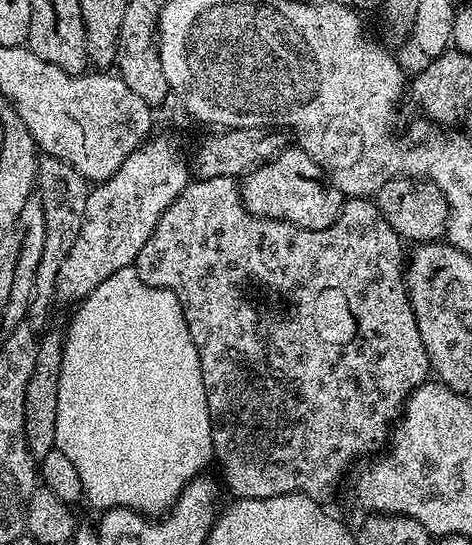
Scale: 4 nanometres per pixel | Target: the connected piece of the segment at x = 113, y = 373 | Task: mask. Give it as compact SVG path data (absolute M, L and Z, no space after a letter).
M130 267L123 271L115 271L111 279L103 279L91 295L76 306L77 314L73 317L69 329L65 333L63 347L63 367L59 371L59 407L55 415L55 448L63 451L67 459L79 471L79 483L84 500L90 501L97 511L107 509L134 509L146 515L161 515L173 508L177 497L186 485L198 476L211 462L213 456L213 439L209 436L209 408L207 395L203 391L203 375L199 367L199 355L195 351L195 343L191 343L191 335L187 331L187 323L183 315L183 307L179 299L169 289L156 289L145 285L137 277L136 268Z

